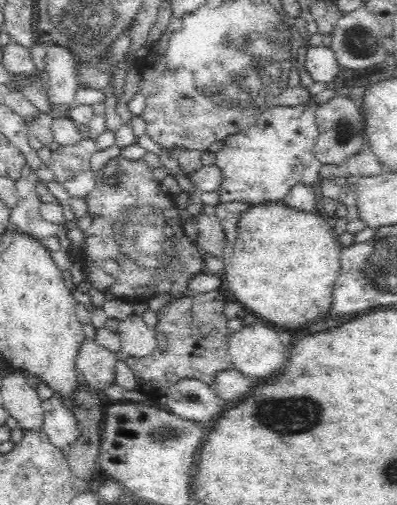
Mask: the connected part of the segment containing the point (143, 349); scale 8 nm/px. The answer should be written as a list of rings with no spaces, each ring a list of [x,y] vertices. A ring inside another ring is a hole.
[[[132,315],[122,320],[117,334],[121,339],[121,351],[130,358],[148,357],[157,347],[155,331],[143,322],[142,317]]]

